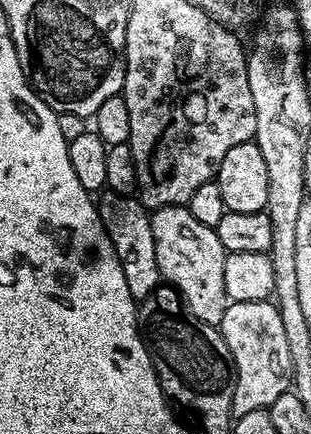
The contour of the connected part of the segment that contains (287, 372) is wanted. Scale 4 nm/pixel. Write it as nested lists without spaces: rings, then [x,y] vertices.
[[[265,299],[227,302],[220,330],[234,358],[232,409],[235,416],[252,413],[252,409],[269,409],[272,401],[291,390],[294,382],[292,354],[277,306]]]

